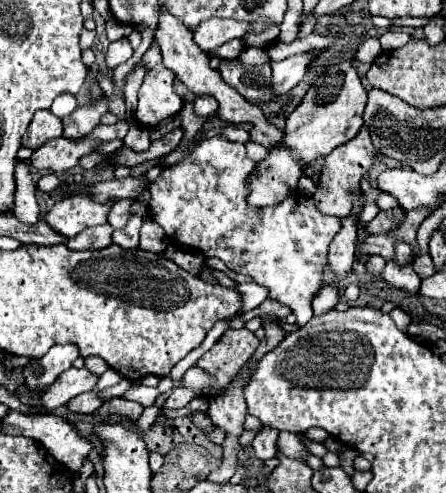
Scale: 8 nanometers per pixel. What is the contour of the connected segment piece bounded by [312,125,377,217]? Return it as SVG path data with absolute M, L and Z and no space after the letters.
M363 125L361 131L357 133L357 137L353 137L349 143L337 147L331 151L329 157L325 157L323 161L323 167L321 167L321 182L312 195L313 201L315 201L316 207L321 209L323 215L335 215L335 217L341 217L341 215L347 215L353 207L353 201L355 197L361 193L361 187L359 187L359 179L363 173L367 173L371 169L371 165L375 163L375 147L369 139L369 131L367 127Z

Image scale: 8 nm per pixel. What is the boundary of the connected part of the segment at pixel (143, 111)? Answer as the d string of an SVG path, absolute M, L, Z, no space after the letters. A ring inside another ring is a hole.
M151 45L141 63L147 67L147 75L139 87L139 105L135 119L141 127L157 127L161 121L177 115L183 109L183 99L175 93L175 75L161 61L161 49Z

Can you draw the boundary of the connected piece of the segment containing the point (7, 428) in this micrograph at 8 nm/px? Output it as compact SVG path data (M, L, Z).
M9 409L7 415L1 419L1 425L3 425L5 435L25 435L25 437L31 437L31 439L39 441L61 465L65 465L71 471L79 471L81 465L83 465L83 459L91 451L91 443L87 439L79 437L77 431L69 425L67 419L57 417L53 413L49 413L49 415L27 415L27 413Z

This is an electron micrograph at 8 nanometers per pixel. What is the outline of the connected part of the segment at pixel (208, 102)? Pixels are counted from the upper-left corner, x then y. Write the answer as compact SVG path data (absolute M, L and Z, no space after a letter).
M211 95L197 97L193 105L195 105L195 115L199 115L199 117L209 117L211 113L217 111L217 101Z

